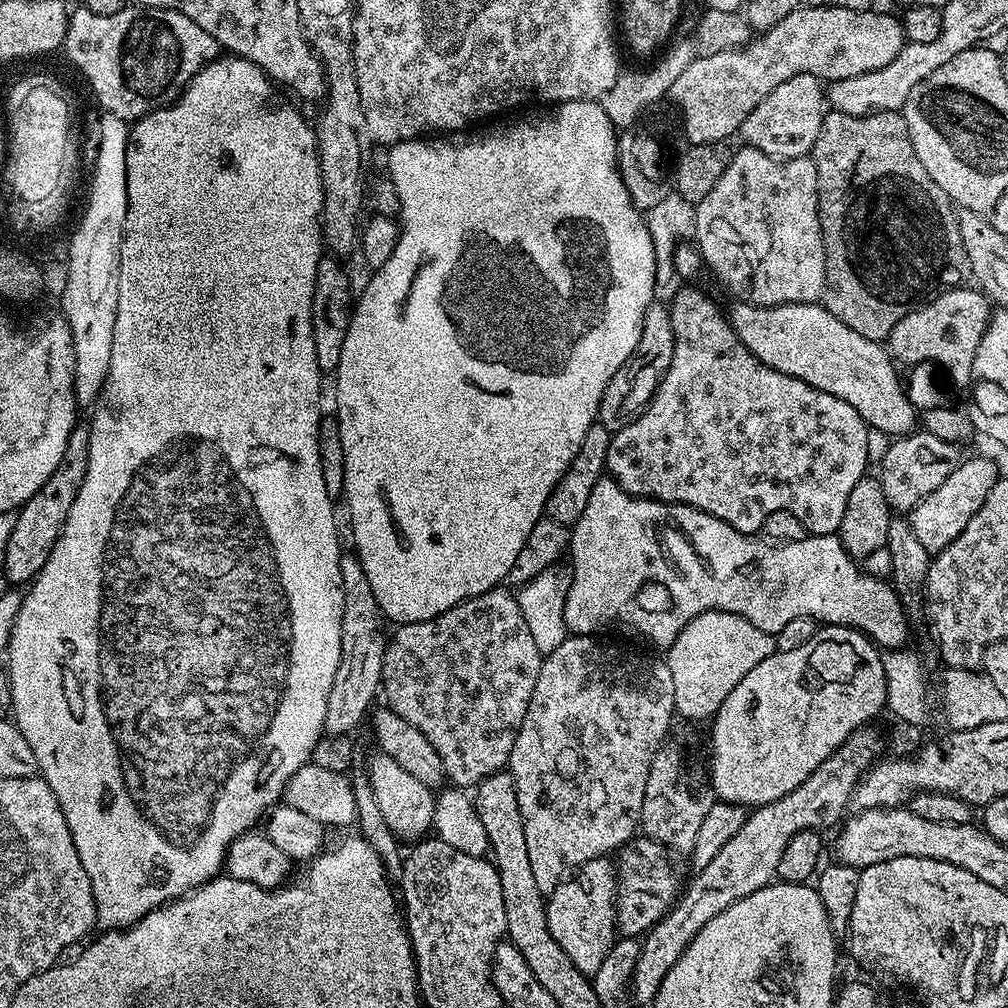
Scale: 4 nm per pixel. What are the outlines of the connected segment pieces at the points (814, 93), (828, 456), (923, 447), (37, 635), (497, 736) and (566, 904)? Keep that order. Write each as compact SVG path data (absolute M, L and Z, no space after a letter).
M798 74L782 82L782 86L774 86L774 90L770 90L770 94L766 94L766 98L762 98L762 102L758 102L758 106L754 106L750 114L746 114L746 122L742 122L738 136L739 139L744 139L741 141L747 147L762 150L762 154L773 156L776 160L793 160L799 156L808 156L818 138L818 130L822 130L825 111L826 94L821 81L810 74Z
M684 288L670 303L672 313L672 329L674 330L674 358L670 358L670 366L666 374L660 379L659 386L652 396L651 402L644 411L637 415L630 426L613 435L610 450L606 454L608 463L606 472L613 480L622 486L632 496L639 496L646 500L663 500L666 504L688 504L691 508L702 510L739 532L756 534L763 529L766 514L774 514L774 510L790 510L798 522L802 522L805 533L814 536L831 536L839 533L842 526L842 514L846 514L846 498L850 498L850 490L869 471L870 461L866 454L866 434L869 427L864 419L849 406L842 402L842 398L834 398L834 394L826 394L806 382L793 376L782 374L770 366L766 366L758 358L746 350L746 346L736 336L729 317L703 292L700 288Z
M923 430L893 439L888 445L886 454L878 461L878 479L882 486L882 494L886 494L888 507L896 514L908 514L926 494L938 490L950 474L959 466L962 453L955 444L946 442L934 434Z
M228 54L228 55L225 55L225 56L224 56L224 57L223 57L223 58L217 58L217 59L215 59L215 60L213 60L213 61L212 61L212 63L211 63L211 64L206 64L206 65L204 65L204 67L203 67L203 68L201 68L201 70L200 70L200 73L199 73L199 74L197 74L197 76L195 76L195 77L194 77L194 78L193 78L193 80L191 80L191 82L190 82L190 83L189 83L189 84L188 84L188 86L187 86L187 88L185 88L185 89L184 89L184 93L182 93L182 94L181 94L181 96L180 96L180 99L179 99L179 100L177 100L177 101L176 101L176 103L175 103L175 104L173 104L173 105L171 105L171 106L169 106L169 107L166 107L166 108L159 108L159 109L158 109L158 110L154 110L154 111L153 111L153 112L151 112L151 113L150 113L150 114L146 114L146 115L145 115L145 116L144 116L144 117L142 117L142 119L140 119L140 120L137 120L137 121L135 121L135 123L133 123L133 124L132 124L132 125L131 125L131 128L130 128L130 131L129 131L129 134L128 134L128 149L127 149L127 150L126 150L126 172L127 172L127 182L126 182L126 188L127 188L127 194L128 194L128 209L127 209L127 210L126 210L126 222L125 222L125 223L124 223L124 237L123 237L123 238L122 238L122 246L121 246L121 247L120 247L120 273L119 273L119 274L118 274L118 314L117 314L117 315L116 315L116 321L115 321L115 322L114 322L114 342L113 342L113 343L112 343L112 353L111 353L111 354L110 354L110 370L109 370L109 371L108 371L108 381L106 381L106 382L105 382L105 383L104 383L104 388L103 388L103 389L102 389L102 390L101 390L101 392L100 392L100 397L98 397L98 399L97 399L97 400L95 400L95 402L94 402L94 409L95 409L95 408L96 408L96 413L94 413L94 414L93 414L93 416L92 416L92 420L91 420L91 419L90 419L90 427L91 427L91 432L90 432L90 446L89 446L89 447L88 447L88 449L89 449L89 450L90 450L90 458L89 458L89 459L88 459L88 465L87 465L87 466L86 466L86 478L85 478L85 479L84 479L84 481L83 481L83 482L82 482L82 490L78 490L78 498L74 498L74 506L70 506L70 514L66 514L66 522L65 522L65 523L64 523L64 529L63 529L63 530L62 530L62 534L61 534L61 535L60 535L60 537L59 537L59 538L58 538L58 542L57 542L57 543L56 543L56 545L55 545L55 546L54 546L54 550L53 550L53 551L52 551L52 553L51 553L51 554L50 554L50 558L49 558L49 559L48 559L48 561L47 561L47 562L46 562L46 566L45 566L45 567L44 567L44 568L43 568L43 570L42 570L42 571L40 571L40 573L38 573L38 575L36 575L36 579L35 579L35 580L33 580L33 581L31 581L31 584L30 584L30 587L29 587L29 588L28 588L28 589L27 589L27 591L28 591L28 590L29 590L29 592L28 592L28 594L27 594L27 592L26 592L26 593L25 593L25 594L24 594L24 595L23 595L23 598L22 598L22 599L21 599L21 602L20 602L20 609L19 609L19 610L18 610L18 614L17 614L17 615L16 615L16 621L15 621L15 622L14 622L14 626L13 626L13 627L12 627L12 633L11 633L11 634L10 634L10 638L9 638L9 639L8 639L8 646L7 646L7 649L6 649L6 655L8 655L8 665L6 665L6 671L7 671L7 673L8 673L8 681L9 681L9 682L10 682L10 690L11 690L11 691L12 691L12 711L11 711L11 715L12 715L12 716L13 716L13 717L14 717L14 723L15 723L15 726L16 726L16 728L17 728L17 729L18 729L18 730L19 730L19 732L20 732L20 733L21 733L21 734L22 734L22 738L26 738L26 742L27 742L27 743L28 743L28 744L29 744L29 746L30 746L30 750L34 750L34 758L35 758L35 759L36 759L36 766L37 766L37 769L38 769L38 772L39 772L39 775L40 775L40 776L41 776L41 777L42 777L42 779L43 779L43 780L44 780L44 781L46 781L46 783L48 783L48 785L49 785L49 786L50 786L50 790L54 790L54 798L55 798L55 799L56 799L56 801L57 801L57 802L58 802L58 806L59 806L59 807L60 807L60 809L61 809L61 810L62 810L62 814L63 814L63 815L64 815L64 817L65 817L65 818L66 818L66 826L67 826L67 827L68 827L68 829L69 829L69 830L70 830L70 834L71 834L71 835L72 835L72 841L73 841L73 842L74 842L74 850L78 850L78 858L79 858L79 859L80 859L80 861L81 861L81 862L82 862L82 866L83 866L83 867L84 867L84 869L85 869L85 870L86 870L86 874L87 874L87 875L88 875L88 877L89 877L89 878L90 878L90 886L91 886L91 887L92 887L92 893L93 893L93 894L94 894L94 902L95 902L95 903L96 903L96 923L97 923L97 925L99 925L99 927L100 927L100 928L101 928L101 929L104 929L104 930L119 930L119 929L122 929L122 928L131 928L131 927L132 927L132 925L134 925L134 924L136 924L136 923L138 923L138 922L139 922L139 921L140 921L140 920L141 920L141 919L142 919L142 917L144 917L144 916L145 916L145 915L146 915L146 914L150 914L150 913L151 913L151 912L153 912L153 910L155 910L155 909L156 909L156 908L159 908L159 907L161 907L161 906L163 906L163 905L165 905L165 904L167 904L167 903L169 903L169 902L176 902L176 901L179 901L179 900L180 900L180 899L181 899L181 897L183 897L183 896L180 896L180 895L182 895L182 894L183 894L183 892L192 892L192 891L194 891L194 890L195 890L195 888L200 888L200 887L202 887L202 886L203 886L203 884L208 884L208 883L210 883L210 882L211 882L211 880L212 880L212 879L214 879L214 878L215 878L215 876L216 876L216 875L218 875L218 874L219 874L219 872L222 872L222 869L223 869L223 868L224 868L224 867L225 867L225 864L226 864L226 857L227 857L227 854L228 854L228 847L230 847L230 846L231 846L231 844L233 844L233 842L234 842L234 841L235 841L235 840L236 840L236 837L238 837L238 836L242 836L242 835L244 835L244 833L245 833L245 832L250 832L250 831L253 831L253 829L255 829L255 828L256 828L256 827L257 827L257 825L256 825L256 823L258 823L258 822L259 822L259 820L260 820L260 823L261 823L261 820L262 820L262 817L263 817L263 816L264 816L264 815L265 815L265 813L267 813L267 812L268 812L268 811L269 811L269 809L271 809L271 808L272 808L272 807L273 807L273 805L275 805L275 804L276 804L276 803L277 803L277 801L279 801L279 800L280 800L280 799L281 799L281 797L283 797L283 794L284 794L284 788L285 788L285 786L287 786L287 785L288 785L288 783L289 783L289 782L290 782L290 778L291 778L291 777L292 777L292 776L293 776L293 774L295 774L295 773L296 773L296 771L297 771L297 770L299 770L299 769L300 769L300 768L301 768L301 767L302 767L302 765L303 765L303 764L307 764L307 763L309 763L309 761L311 761L311 760L312 760L312 752L313 752L313 750L315 750L315 744L316 744L316 743L318 743L318 742L319 742L319 741L320 741L320 740L321 740L321 739L322 739L322 737L323 737L323 736L324 736L324 719L325 719L325 718L326 718L326 702L327 702L327 701L328 701L328 699L329 699L329 698L330 698L330 686L334 686L334 674L338 674L338 662L339 662L339 661L340 661L340 651L341 651L341 650L342 650L342 606L343 606L343 605L344 605L344 603L343 603L343 602L342 602L342 578L341 578L341 577L340 577L340 558L341 558L341 555L342 555L342 549L340 549L340 536L339 536L339 534L338 534L338 533L336 533L336 512L335 512L335 510L334 510L334 509L332 509L332 504L334 504L334 497L333 497L333 496L331 496L331 495L330 495L330 493L329 493L329 492L328 492L328 491L327 491L327 490L326 490L326 481L324 481L324 480L323 480L323 479L322 479L322 462L321 462L321 461L320 461L320 455L319 455L319 454L318 454L318 434L319 434L319 433L320 433L320 421L321 421L321 419L322 419L322 411L321 411L321 412L320 412L320 379L322 379L322 373L321 373L321 371L320 371L320 367L319 367L319 366L318 366L318 353L317 353L317 351L315 351L315 350L314 350L314 326L313 326L313 325L312 325L312 307L313 307L313 306L314 306L314 286L315 286L315 285L316 285L316 275L317 275L317 274L318 274L318 262L319 262L319 261L320 261L320 257L321 257L321 255L322 255L322 229L321 229L321 216L322 216L322 214L323 214L323 178L321 178L321 177L320 177L320 160L319 160L319 150L318 150L318 148L317 148L317 133L316 133L316 132L315 132L315 131L314 131L314 128L313 128L313 125L312 125L312 124L311 124L311 123L310 123L310 125L308 125L308 124L307 124L307 122L306 122L306 121L304 121L304 116L303 116L303 114L302 114L302 113L300 113L300 112L299 112L299 110L298 110L298 109L296 109L296 108L295 108L295 106L294 106L294 105L292 105L292 104L287 104L287 102L286 102L286 101L284 101L284 100L283 100L283 98L282 98L282 97L280 97L280 96L279 96L279 94L278 94L278 93L276 93L276 91L278 91L278 88L277 88L277 85L276 85L276 84L275 84L275 83L273 83L273 81L271 81L271 80L269 80L269 78L268 78L268 75L266 75L266 74L265 74L265 73L264 73L264 71L262 71L262 69L260 69L260 67L259 67L259 66L257 66L257 64L251 64L251 62L250 62L250 61L249 61L249 60L241 60L241 59L240 59L240 57L238 57L238 56L234 56L234 55L231 55L231 54Z
M491 588L434 618L399 625L384 652L382 696L392 707L391 715L410 722L424 735L438 758L442 758L445 777L456 786L480 784L507 765L534 694L534 682L538 682L542 653L534 646L516 596L506 589Z
M608 858L591 860L580 865L578 869L580 877L577 880L565 878L561 880L560 885L553 892L546 896L546 922L550 934L554 934L554 942L566 950L570 962L578 966L578 970L583 976L591 977L592 973L602 966L602 958L610 954L612 945L618 939L618 929L616 926L616 870L613 861Z

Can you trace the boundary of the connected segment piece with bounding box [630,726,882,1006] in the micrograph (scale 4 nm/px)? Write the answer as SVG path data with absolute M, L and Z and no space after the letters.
M864 726L857 728L847 742L832 751L826 762L822 762L822 766L818 766L818 770L814 770L814 774L810 774L806 782L802 782L802 786L790 790L790 794L774 802L762 804L749 811L738 834L730 838L705 868L695 873L696 877L689 884L687 881L676 903L652 927L651 932L640 940L640 953L630 985L631 999L636 999L644 1006L651 1005L662 986L662 978L670 974L670 966L678 962L678 958L684 953L686 946L690 946L702 926L706 926L706 922L710 922L714 914L726 910L726 906L773 883L778 870L778 858L782 858L782 850L786 850L786 842L790 842L794 834L807 828L825 830L824 828L830 827L832 823L835 825L845 815L844 810L847 811L851 805L856 784L877 759L876 751L882 748L881 737L879 740L868 730Z

